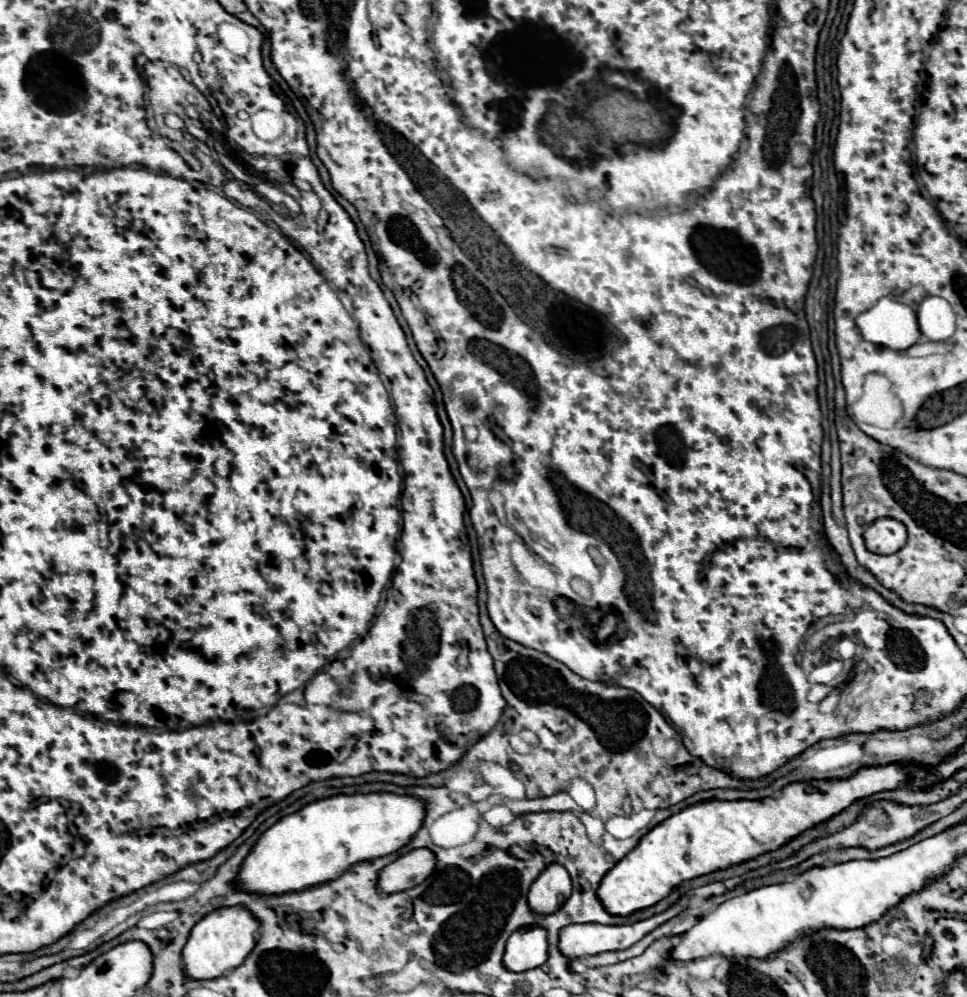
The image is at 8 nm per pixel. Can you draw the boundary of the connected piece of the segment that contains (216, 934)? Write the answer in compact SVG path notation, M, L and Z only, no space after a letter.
M223 907L209 915L205 915L191 931L185 947L183 947L183 971L187 979L205 981L217 979L223 973L239 967L245 957L255 947L255 933L259 921L243 907Z

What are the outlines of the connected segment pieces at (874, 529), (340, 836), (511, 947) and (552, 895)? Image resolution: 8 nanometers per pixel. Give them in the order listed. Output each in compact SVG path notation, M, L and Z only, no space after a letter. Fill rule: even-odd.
M877 519L867 527L863 537L867 551L877 555L891 555L905 545L907 531L905 525L895 519Z
M393 793L335 795L313 801L305 805L301 811L279 819L259 837L253 851L245 857L245 863L241 863L241 871L237 873L237 889L257 891L257 895L285 895L327 883L329 879L337 879L337 875L343 875L349 867L353 867L353 863L383 857L405 847L411 841L411 837L419 831L423 817L425 807L419 799L401 797Z
M541 927L515 931L505 947L503 967L513 973L529 971L547 961L547 933Z
M551 863L533 881L533 887L529 889L527 903L529 903L531 911L535 911L539 915L549 915L549 913L557 911L567 901L569 895L571 895L569 873L561 865Z

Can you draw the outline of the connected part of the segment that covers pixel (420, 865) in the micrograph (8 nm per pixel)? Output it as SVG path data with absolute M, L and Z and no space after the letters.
M413 849L389 863L377 879L377 891L383 895L413 889L423 883L435 867L435 855L429 849Z

